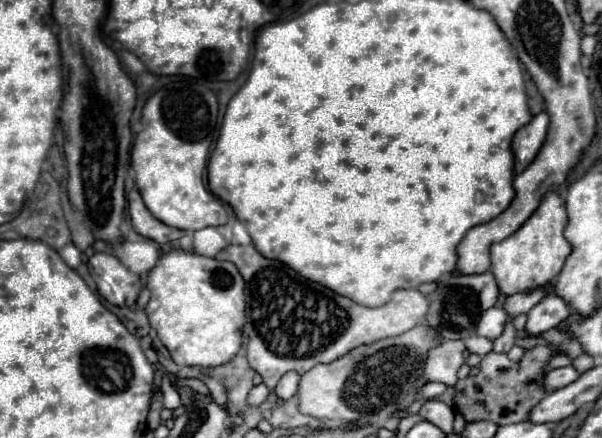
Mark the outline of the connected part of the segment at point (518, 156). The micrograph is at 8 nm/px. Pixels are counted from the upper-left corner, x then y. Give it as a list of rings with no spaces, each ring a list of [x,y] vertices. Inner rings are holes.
[[[539,113],[531,119],[531,123],[521,127],[513,135],[511,151],[513,151],[513,157],[515,157],[515,173],[525,171],[529,167],[529,163],[535,159],[541,145],[545,143],[547,129],[549,129],[549,115]]]

